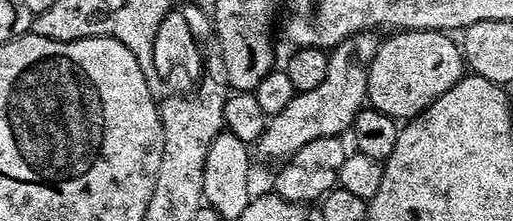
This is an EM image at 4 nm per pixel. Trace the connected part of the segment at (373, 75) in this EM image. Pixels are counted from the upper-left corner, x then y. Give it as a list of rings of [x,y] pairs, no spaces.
[[[407,29],[394,32],[377,46],[375,59],[371,59],[371,67],[367,75],[367,101],[372,108],[386,113],[394,119],[412,119],[418,117],[428,105],[435,103],[443,91],[455,87],[462,77],[466,76],[467,66],[462,46],[452,41],[448,32],[439,29]]]

